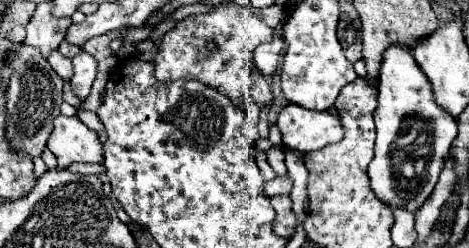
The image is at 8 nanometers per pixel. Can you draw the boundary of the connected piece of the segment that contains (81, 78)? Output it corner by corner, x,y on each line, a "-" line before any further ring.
81,52
79,56
73,58
73,72
75,72
71,78
73,94
79,100
85,100
89,96
91,84
93,84
95,74
97,74
97,62
87,52

